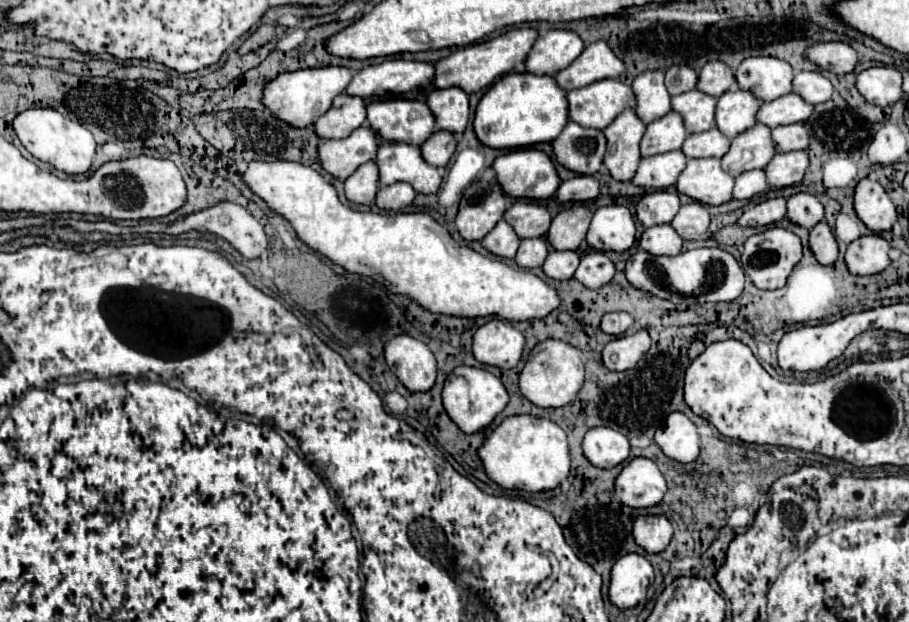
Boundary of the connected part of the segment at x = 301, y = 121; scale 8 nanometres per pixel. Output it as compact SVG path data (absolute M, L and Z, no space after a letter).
M323 66L323 68L285 72L273 78L269 86L265 86L263 102L267 110L275 110L277 118L281 118L283 122L303 128L303 126L313 124L319 116L323 116L331 108L333 98L347 90L351 78L353 78L353 70L345 66Z

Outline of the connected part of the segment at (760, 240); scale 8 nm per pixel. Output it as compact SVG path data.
M769 228L761 234L751 236L745 242L741 266L749 274L749 278L753 280L753 284L757 288L775 290L775 288L785 286L787 276L801 262L801 258L803 258L803 244L801 244L801 238L797 234L793 234L791 230L785 230L785 228Z

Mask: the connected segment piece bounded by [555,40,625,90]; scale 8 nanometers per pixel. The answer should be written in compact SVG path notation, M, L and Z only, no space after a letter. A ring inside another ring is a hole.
M599 40L587 44L581 58L577 58L573 66L561 70L561 74L557 74L555 78L557 82L561 82L565 90L575 90L597 80L619 78L623 72L625 72L625 60L619 58L607 42Z

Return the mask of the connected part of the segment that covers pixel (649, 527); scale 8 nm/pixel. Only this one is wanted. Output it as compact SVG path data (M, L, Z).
M637 516L633 522L633 538L647 552L661 552L673 536L671 522L661 516Z

